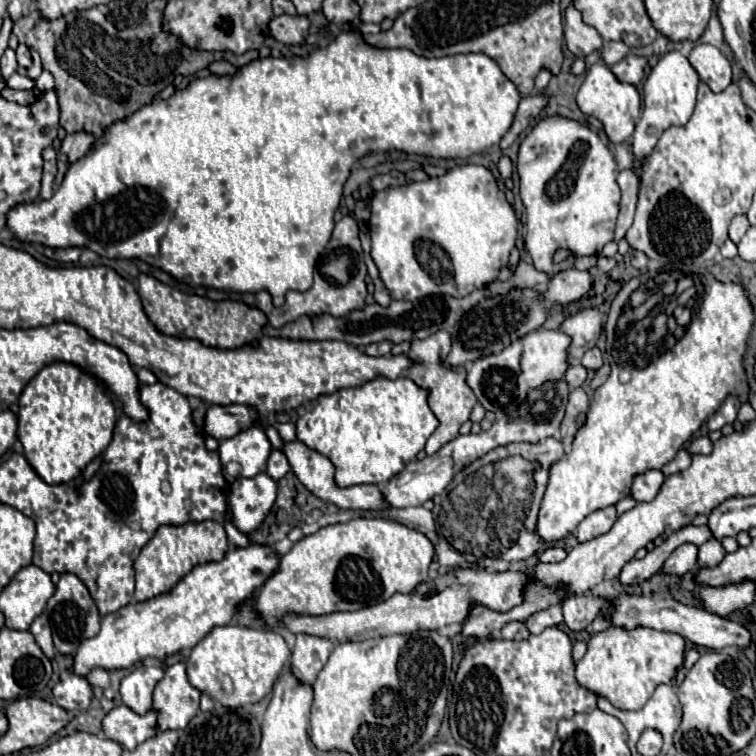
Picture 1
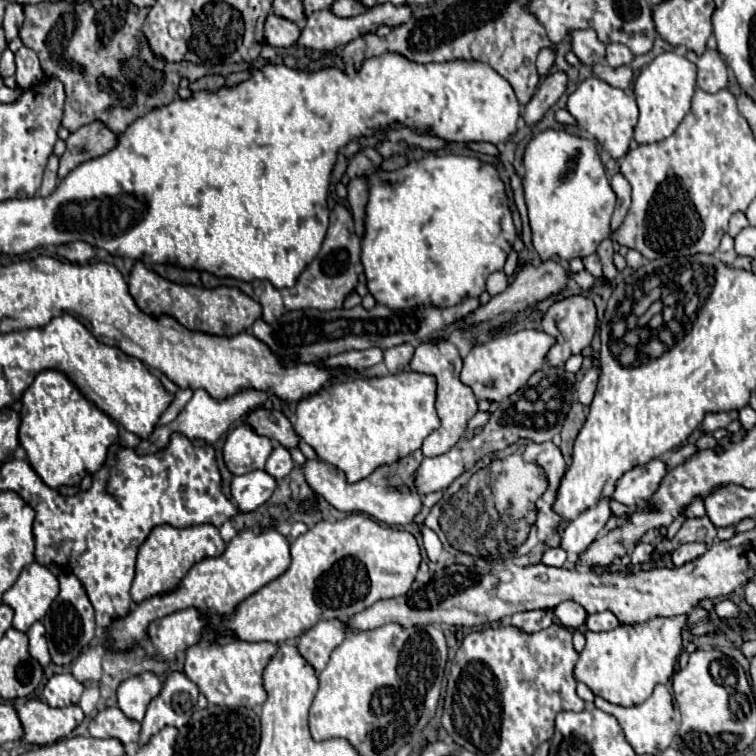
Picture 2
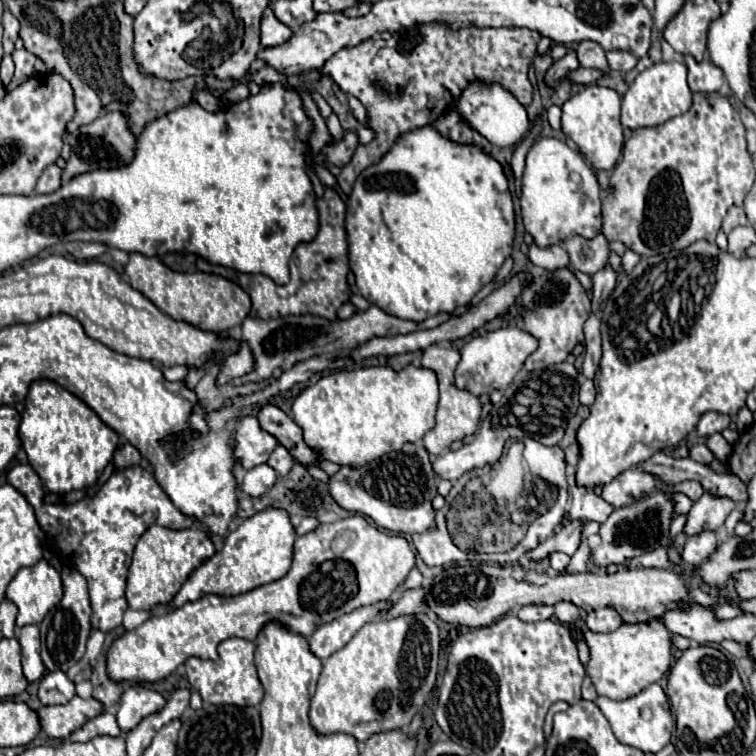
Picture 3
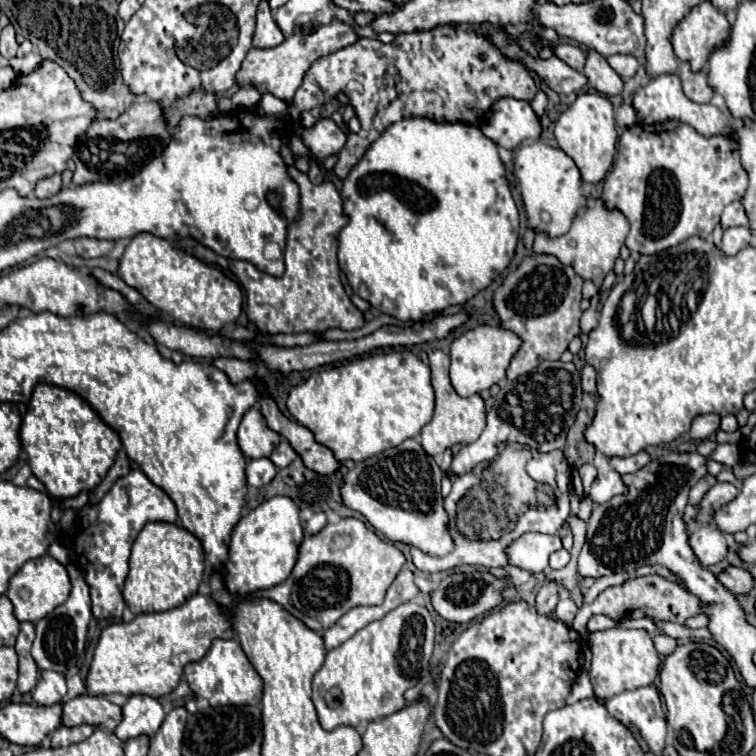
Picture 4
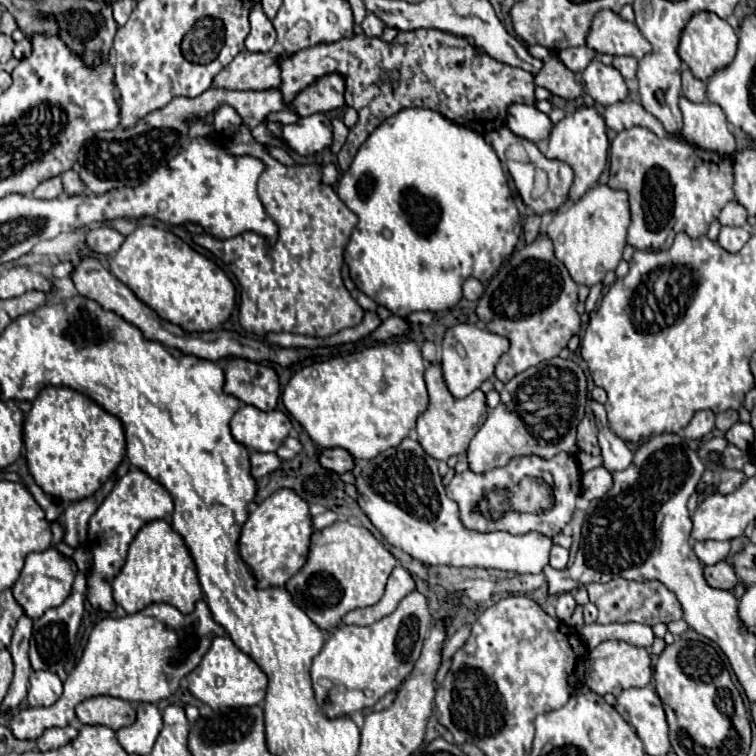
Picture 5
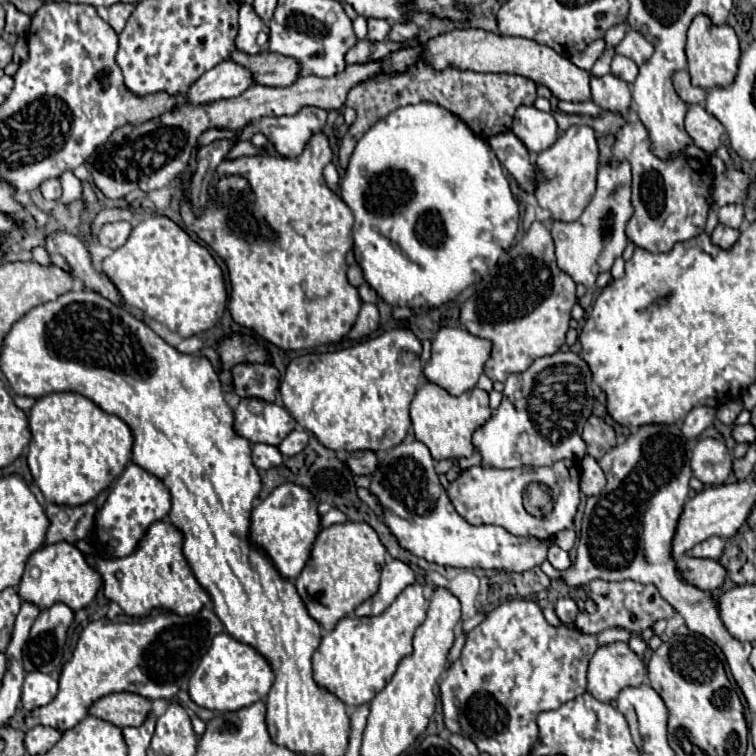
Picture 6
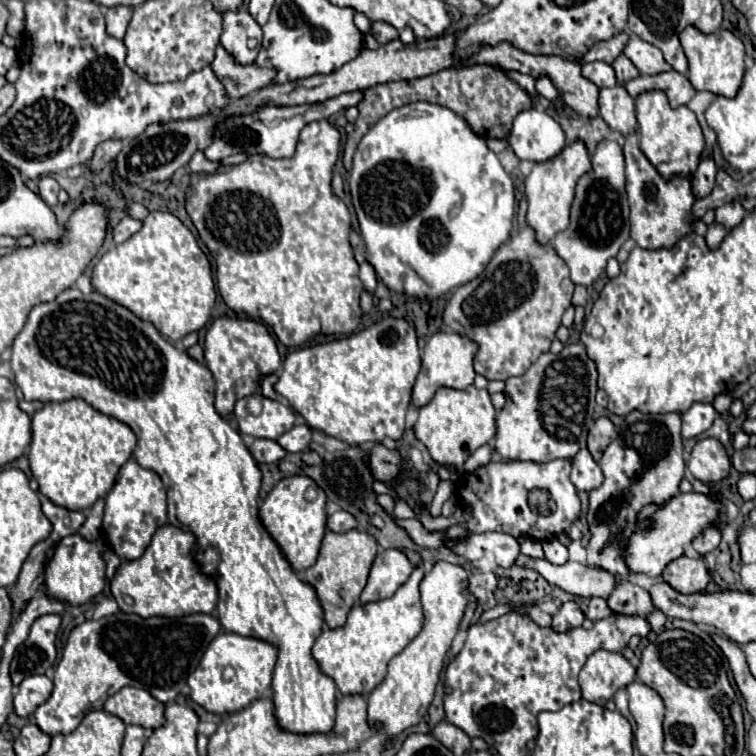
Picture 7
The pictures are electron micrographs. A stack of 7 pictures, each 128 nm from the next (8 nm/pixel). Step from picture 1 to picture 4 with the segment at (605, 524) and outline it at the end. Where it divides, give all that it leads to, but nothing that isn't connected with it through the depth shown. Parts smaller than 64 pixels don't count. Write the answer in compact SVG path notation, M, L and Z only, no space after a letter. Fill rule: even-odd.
M584 464L588 466L581 466L579 468L579 474L582 478L582 483L585 489L589 489L594 482L594 480L597 477L597 469L590 465L590 464ZM530 532L520 536L510 548L510 564L530 570L530 572L544 572L548 568L548 556L562 548L562 538L558 534L548 536L540 532Z

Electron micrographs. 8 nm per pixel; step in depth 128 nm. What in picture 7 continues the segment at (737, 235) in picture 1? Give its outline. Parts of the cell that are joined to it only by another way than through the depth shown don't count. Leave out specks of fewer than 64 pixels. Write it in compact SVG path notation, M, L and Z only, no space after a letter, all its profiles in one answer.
M734 200L734 202L728 202L720 208L716 208L716 222L724 224L728 230L732 230L742 222L744 214L746 214L746 210L742 208L742 204L738 200Z

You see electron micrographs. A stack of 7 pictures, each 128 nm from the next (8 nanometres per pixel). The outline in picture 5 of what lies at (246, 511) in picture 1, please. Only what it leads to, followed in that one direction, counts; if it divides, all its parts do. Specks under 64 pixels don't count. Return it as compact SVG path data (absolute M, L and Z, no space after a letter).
M252 452L250 462L252 462L250 472L254 478L262 478L280 466L280 458L274 452L266 452L266 454L264 452Z

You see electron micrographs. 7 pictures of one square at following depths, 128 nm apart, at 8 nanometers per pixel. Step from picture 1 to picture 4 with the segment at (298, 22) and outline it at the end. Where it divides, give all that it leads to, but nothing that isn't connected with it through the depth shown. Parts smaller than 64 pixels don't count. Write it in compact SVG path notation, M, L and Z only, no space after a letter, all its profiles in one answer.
M260 2L258 16L256 16L256 32L254 32L254 46L256 48L274 48L284 40L282 30L272 18L270 6L266 2Z

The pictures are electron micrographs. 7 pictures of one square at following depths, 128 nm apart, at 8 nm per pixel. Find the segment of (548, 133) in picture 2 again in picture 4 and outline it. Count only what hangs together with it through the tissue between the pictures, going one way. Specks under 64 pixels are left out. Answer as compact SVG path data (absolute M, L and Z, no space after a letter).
M538 140L520 148L514 160L514 174L520 182L528 228L536 234L544 232L548 238L556 238L568 232L576 214L586 206L582 196L582 176L574 160L564 150Z

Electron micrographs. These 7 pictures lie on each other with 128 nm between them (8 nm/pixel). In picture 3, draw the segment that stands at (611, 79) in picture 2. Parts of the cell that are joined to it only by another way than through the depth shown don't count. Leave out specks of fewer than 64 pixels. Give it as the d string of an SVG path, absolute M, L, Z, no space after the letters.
M578 68L576 72L570 72L568 78L576 84L596 84L598 80L606 78L608 74L604 74L602 70L596 70L596 68Z

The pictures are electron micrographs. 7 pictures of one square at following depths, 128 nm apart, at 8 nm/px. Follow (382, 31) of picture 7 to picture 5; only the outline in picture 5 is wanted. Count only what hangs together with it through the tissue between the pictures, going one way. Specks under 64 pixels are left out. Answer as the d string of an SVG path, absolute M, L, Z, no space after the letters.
M366 14L366 18L362 20L360 26L362 26L362 30L364 30L366 36L380 36L382 30L384 30L382 20L378 16L374 16L374 14Z

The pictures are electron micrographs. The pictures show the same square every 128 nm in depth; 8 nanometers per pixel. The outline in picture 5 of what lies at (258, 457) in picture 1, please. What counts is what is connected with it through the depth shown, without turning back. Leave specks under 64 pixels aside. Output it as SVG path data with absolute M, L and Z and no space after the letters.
M244 404L232 418L232 436L246 448L256 452L276 452L292 430L290 418L280 412L262 412L256 406Z

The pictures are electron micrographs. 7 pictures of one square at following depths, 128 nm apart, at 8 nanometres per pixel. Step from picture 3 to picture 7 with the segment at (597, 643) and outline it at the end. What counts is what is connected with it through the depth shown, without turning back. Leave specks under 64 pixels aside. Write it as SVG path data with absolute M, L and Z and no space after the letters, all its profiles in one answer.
M598 650L580 672L582 698L604 706L620 688L636 680L636 668L620 654Z

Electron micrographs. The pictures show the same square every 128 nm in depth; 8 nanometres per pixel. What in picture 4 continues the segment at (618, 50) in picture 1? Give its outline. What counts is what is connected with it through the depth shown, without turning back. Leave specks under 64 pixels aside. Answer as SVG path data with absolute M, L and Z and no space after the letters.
M628 54L608 56L608 64L610 64L622 78L630 78L630 76L634 76L634 72L638 70L638 60L636 60L634 56L628 56Z

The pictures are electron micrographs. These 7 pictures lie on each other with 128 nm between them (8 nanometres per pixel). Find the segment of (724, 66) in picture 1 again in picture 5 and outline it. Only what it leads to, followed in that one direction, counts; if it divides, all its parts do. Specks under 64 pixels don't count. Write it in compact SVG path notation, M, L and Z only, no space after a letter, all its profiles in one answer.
M686 64L682 66L682 94L690 102L704 102L706 100L706 82L694 78Z

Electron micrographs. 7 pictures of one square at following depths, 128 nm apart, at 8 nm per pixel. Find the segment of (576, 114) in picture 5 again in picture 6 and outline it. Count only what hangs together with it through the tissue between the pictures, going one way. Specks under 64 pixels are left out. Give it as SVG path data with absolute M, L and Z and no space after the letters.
M570 126L550 148L538 154L538 188L536 200L542 208L552 212L554 220L578 220L594 196L600 148L592 126Z

